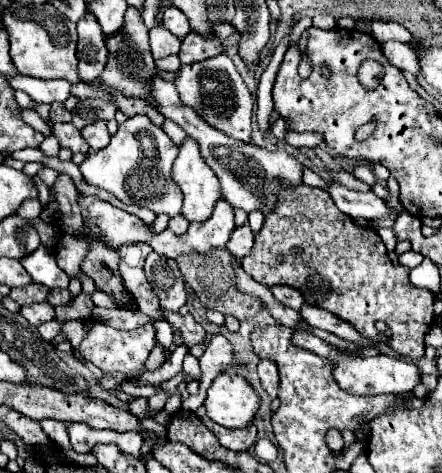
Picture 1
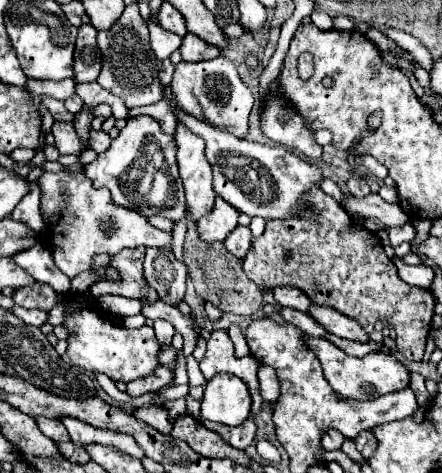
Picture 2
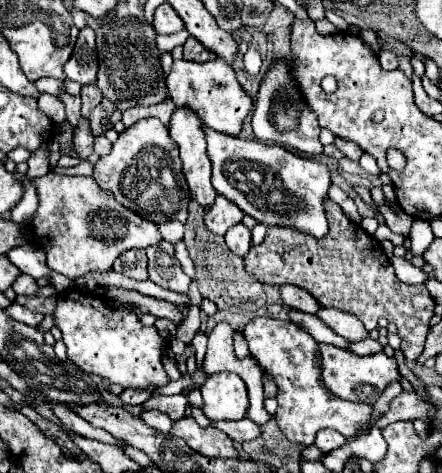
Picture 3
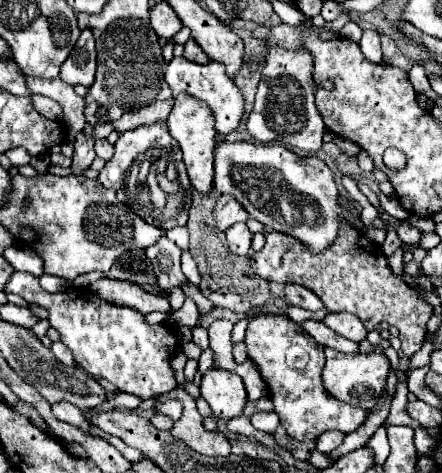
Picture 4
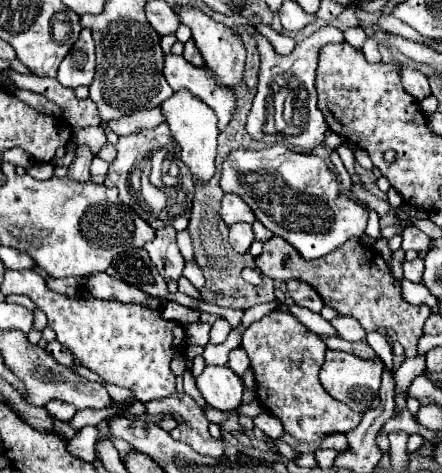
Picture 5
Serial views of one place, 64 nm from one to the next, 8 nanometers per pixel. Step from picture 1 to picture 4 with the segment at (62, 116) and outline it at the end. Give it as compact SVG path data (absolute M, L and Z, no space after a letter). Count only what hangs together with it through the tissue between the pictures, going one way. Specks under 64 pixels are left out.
M32 96L32 102L34 102L34 108L42 116L46 116L50 120L56 120L56 122L62 122L62 106L56 100L46 98L46 96Z

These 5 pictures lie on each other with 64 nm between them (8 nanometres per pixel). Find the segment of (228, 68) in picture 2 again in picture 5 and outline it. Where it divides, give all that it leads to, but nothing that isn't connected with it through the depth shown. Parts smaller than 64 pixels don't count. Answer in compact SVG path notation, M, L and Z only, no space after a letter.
M170 54L166 56L166 62L164 62L164 76L174 92L178 92L180 88L186 88L194 96L204 100L216 112L220 130L224 130L230 124L236 112L234 88L218 84L210 68L206 66L196 68L184 56Z

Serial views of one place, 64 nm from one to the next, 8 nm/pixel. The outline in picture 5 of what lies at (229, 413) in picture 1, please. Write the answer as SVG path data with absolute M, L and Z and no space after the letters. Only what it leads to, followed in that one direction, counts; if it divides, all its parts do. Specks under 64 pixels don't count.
M206 366L196 384L204 400L220 412L232 412L242 404L244 382L228 366Z

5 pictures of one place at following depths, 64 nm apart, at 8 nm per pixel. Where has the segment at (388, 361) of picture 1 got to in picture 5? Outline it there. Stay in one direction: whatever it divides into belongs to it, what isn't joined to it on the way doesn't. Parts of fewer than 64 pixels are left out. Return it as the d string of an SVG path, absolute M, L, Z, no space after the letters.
M326 350L326 362L320 370L320 382L326 388L328 394L332 394L336 400L344 402L346 406L350 406L354 412L366 412L370 408L376 408L380 404L378 400L378 388L380 388L380 380L382 380L382 372L384 372L384 364L380 358L372 358L372 360L362 360L354 354L348 352L338 352L338 350Z

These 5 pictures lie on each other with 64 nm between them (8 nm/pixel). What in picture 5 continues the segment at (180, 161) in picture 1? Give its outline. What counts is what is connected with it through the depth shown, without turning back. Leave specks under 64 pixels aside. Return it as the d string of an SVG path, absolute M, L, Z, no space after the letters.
M188 90L174 92L172 98L168 98L162 104L162 110L166 114L166 124L170 126L170 134L182 148L182 162L190 168L194 180L208 182L216 174L214 158L216 158L216 138L218 138L218 126L216 126L216 114L208 104L204 104L200 98L192 96Z

